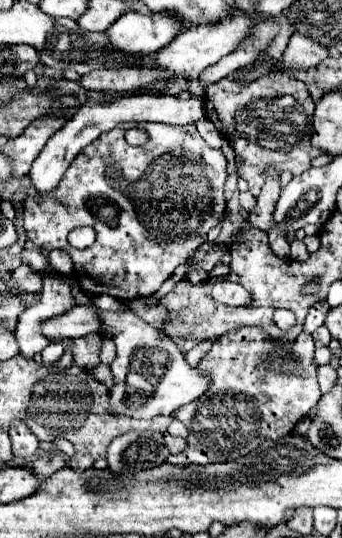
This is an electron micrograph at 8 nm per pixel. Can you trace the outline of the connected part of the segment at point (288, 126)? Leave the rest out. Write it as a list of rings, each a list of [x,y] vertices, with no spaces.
[[[278,67],[264,75],[264,79],[248,85],[236,83],[236,75],[232,73],[206,89],[204,109],[206,117],[228,139],[236,155],[240,155],[242,165],[238,167],[238,175],[248,181],[250,193],[258,197],[268,167],[274,167],[278,173],[290,171],[292,175],[300,175],[310,169],[314,157],[322,155],[322,149],[310,143],[314,101],[302,81],[278,71]]]

